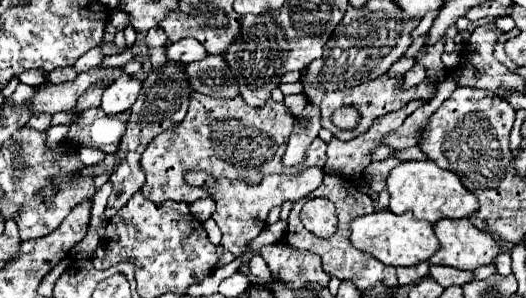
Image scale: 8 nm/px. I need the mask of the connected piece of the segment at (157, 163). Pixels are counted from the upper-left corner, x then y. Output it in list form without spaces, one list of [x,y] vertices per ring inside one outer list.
[[[196,92],[196,94],[192,94],[190,110],[188,110],[184,122],[162,132],[144,150],[142,168],[146,172],[146,184],[142,188],[142,194],[146,194],[146,198],[150,198],[152,202],[174,200],[174,202],[192,204],[198,198],[206,198],[208,194],[206,194],[206,190],[186,186],[186,182],[182,178],[182,174],[186,170],[204,170],[204,172],[212,174],[214,178],[226,176],[232,180],[244,180],[248,184],[258,184],[262,180],[262,176],[266,176],[266,174],[280,174],[286,170],[294,170],[294,168],[282,166],[282,156],[286,152],[286,142],[288,142],[292,126],[294,126],[294,116],[284,106],[284,102],[274,102],[270,98],[264,106],[248,106],[240,96],[216,100],[212,96],[204,96],[204,94]]]

